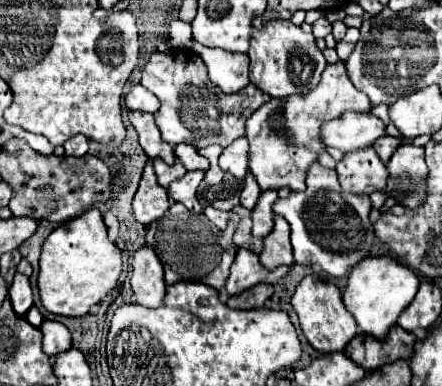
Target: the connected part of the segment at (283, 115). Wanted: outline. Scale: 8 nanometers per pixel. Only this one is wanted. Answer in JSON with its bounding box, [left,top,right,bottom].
[246,62,370,190]

